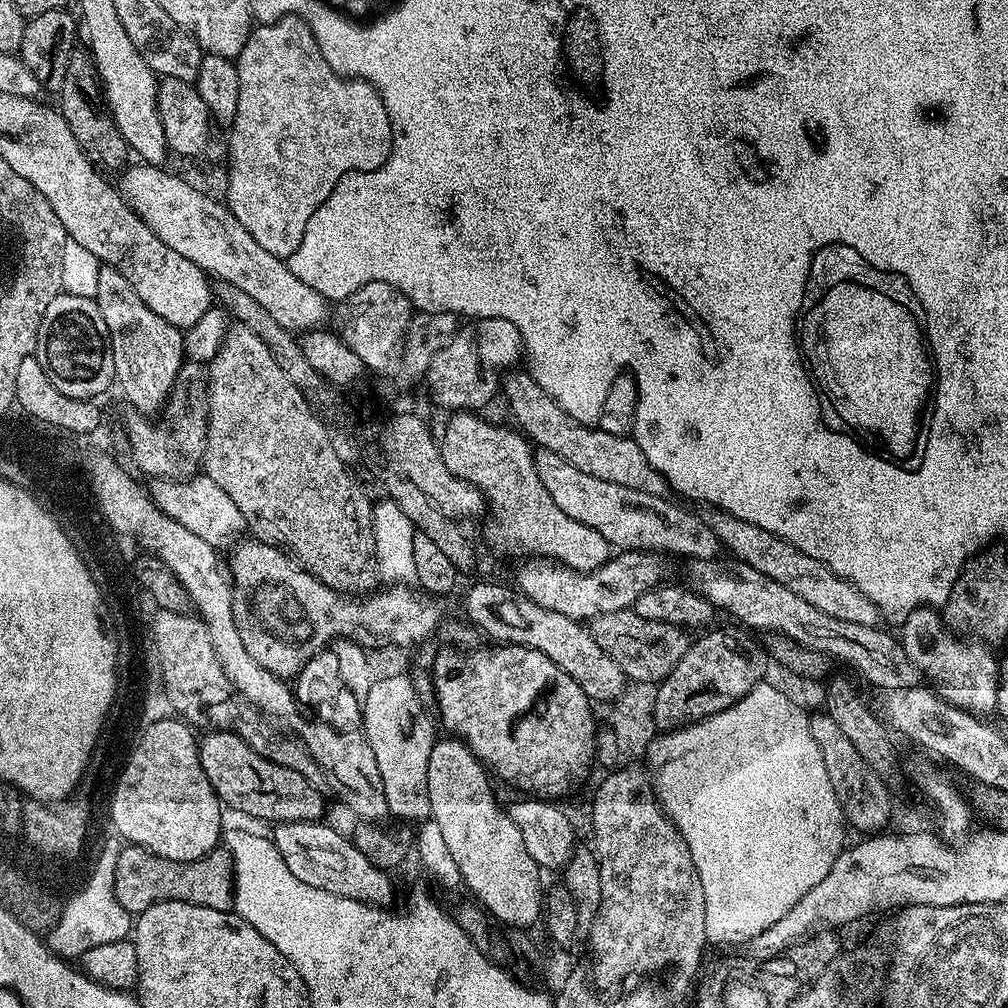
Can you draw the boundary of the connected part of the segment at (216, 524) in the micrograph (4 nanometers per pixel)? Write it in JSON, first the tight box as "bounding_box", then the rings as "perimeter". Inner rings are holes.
{"bounding_box":[150,474,246,550],"perimeter":[[[196,474],[191,479],[169,480],[156,478],[151,481],[150,499],[161,512],[168,515],[178,526],[186,526],[190,534],[198,534],[202,542],[211,544],[220,550],[227,540],[235,541],[240,531],[245,531],[246,525],[238,506],[230,502],[230,494],[222,490],[222,486],[214,486],[209,476]]]}

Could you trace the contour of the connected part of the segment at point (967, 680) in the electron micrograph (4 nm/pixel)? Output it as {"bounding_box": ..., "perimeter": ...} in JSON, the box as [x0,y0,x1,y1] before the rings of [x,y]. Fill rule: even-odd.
{"bounding_box":[898,606,1000,712],"perimeter":[[[932,606],[915,608],[903,617],[902,624],[904,629],[898,632],[898,639],[906,650],[906,658],[910,658],[917,673],[929,680],[927,683],[943,700],[963,712],[996,712],[1000,666],[997,657],[992,657],[993,649],[989,645],[953,632],[944,623],[941,613]]]}

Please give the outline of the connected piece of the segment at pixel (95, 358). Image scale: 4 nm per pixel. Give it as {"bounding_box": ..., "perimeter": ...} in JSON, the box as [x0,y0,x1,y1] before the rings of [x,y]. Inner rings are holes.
{"bounding_box":[34,291,114,399],"perimeter":[[[61,291],[60,295],[53,298],[50,306],[46,306],[46,314],[42,314],[34,355],[49,381],[68,397],[93,399],[113,385],[114,362],[112,351],[108,348],[108,327],[106,322],[102,322],[102,314],[93,297],[75,297],[74,294]]]}

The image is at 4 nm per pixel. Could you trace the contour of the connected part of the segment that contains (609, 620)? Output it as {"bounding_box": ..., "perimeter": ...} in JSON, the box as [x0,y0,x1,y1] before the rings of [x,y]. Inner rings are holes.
{"bounding_box":[590,608,690,684],"perimeter":[[[623,608],[610,614],[601,614],[590,621],[594,642],[618,662],[629,681],[659,684],[667,678],[670,670],[678,666],[682,654],[686,654],[690,636],[678,624],[667,624],[665,620],[654,620],[651,615],[641,614],[632,608]]]}

